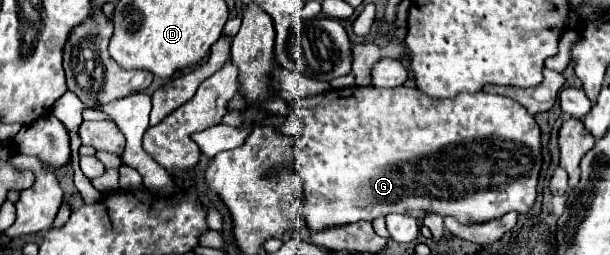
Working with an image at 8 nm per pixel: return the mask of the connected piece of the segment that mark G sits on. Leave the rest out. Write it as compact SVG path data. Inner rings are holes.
M353 86L305 96L289 102L291 114L277 128L295 138L291 172L303 180L301 224L321 232L387 214L409 214L423 220L429 212L453 216L461 224L483 224L507 212L525 214L537 200L537 180L543 164L541 130L535 118L507 96L487 92L455 98L429 98L417 88Z

